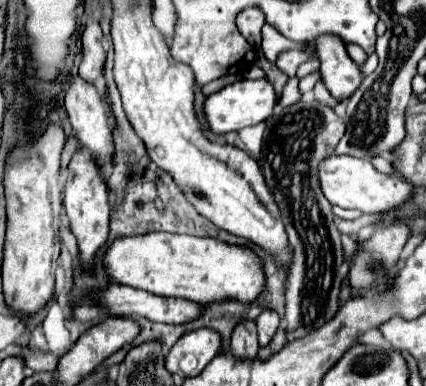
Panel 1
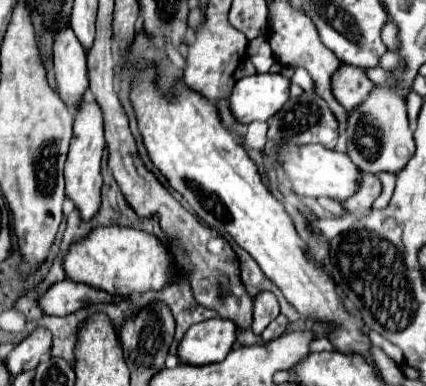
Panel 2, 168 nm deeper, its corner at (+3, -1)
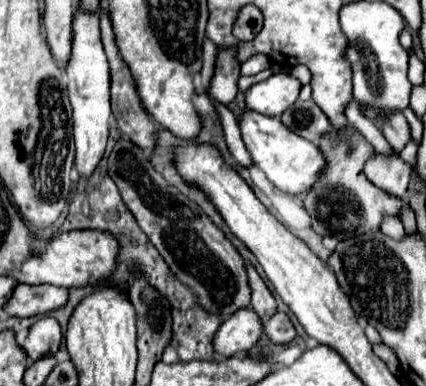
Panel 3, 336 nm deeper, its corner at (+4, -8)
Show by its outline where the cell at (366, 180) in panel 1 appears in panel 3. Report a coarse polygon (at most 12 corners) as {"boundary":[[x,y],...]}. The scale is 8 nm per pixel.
{"boundary":[[245,110],[243,142],[267,180],[305,196],[325,154],[277,118]]}

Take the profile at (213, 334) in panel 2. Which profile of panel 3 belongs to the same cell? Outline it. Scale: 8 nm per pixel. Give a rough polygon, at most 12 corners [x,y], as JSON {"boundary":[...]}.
{"boundary":[[253,308],[229,316],[213,338],[221,358],[247,352],[261,336]]}

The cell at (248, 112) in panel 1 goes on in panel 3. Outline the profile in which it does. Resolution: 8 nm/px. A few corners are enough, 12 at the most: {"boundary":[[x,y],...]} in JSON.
{"boundary":[[273,74],[245,90],[245,108],[281,116],[301,84]]}

